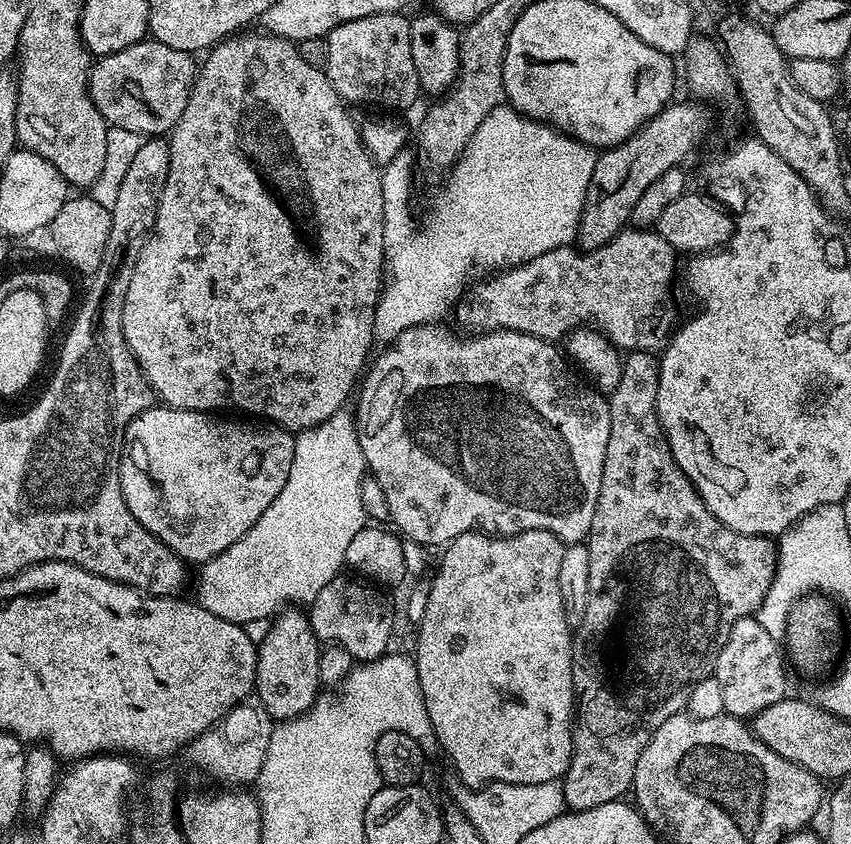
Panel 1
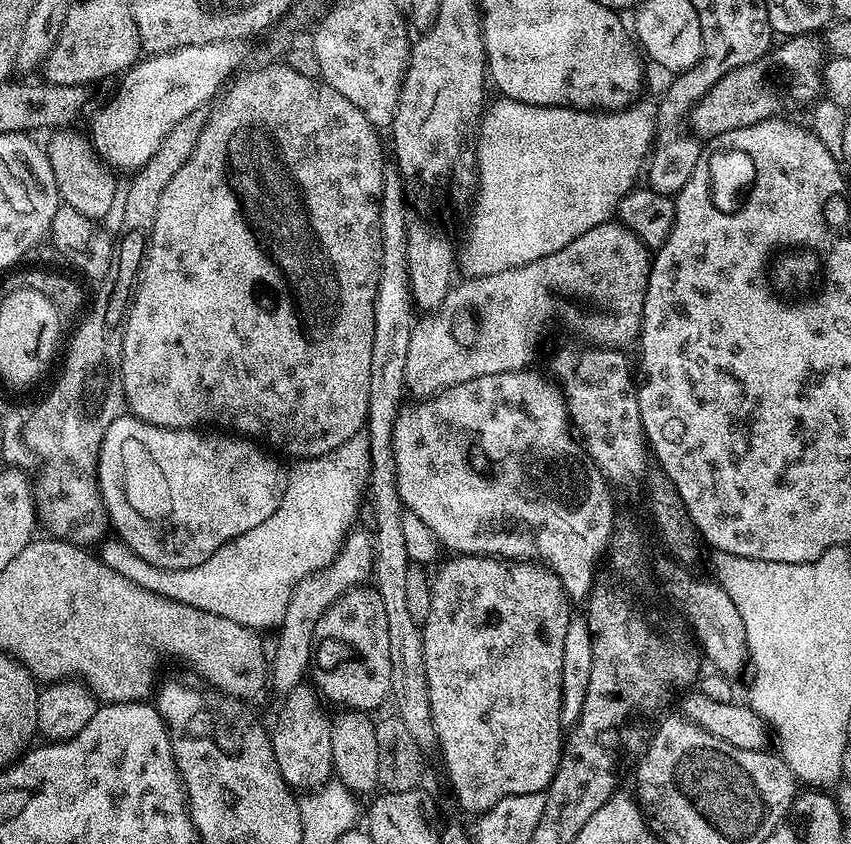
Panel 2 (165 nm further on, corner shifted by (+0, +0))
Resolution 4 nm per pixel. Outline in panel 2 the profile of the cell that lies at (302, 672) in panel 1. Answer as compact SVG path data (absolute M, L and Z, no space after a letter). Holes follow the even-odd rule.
M301 682L283 697L280 713L276 716L276 725L270 728L274 758L278 762L278 770L282 770L282 778L293 790L314 790L325 783L333 775L331 758L331 726L330 716L324 713L325 705L315 687Z

